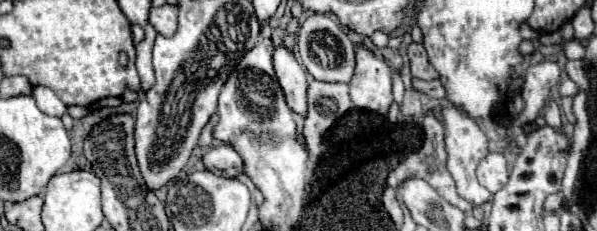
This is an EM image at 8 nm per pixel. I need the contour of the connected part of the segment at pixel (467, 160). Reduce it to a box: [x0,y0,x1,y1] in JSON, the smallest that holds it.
[441,108,491,206]

